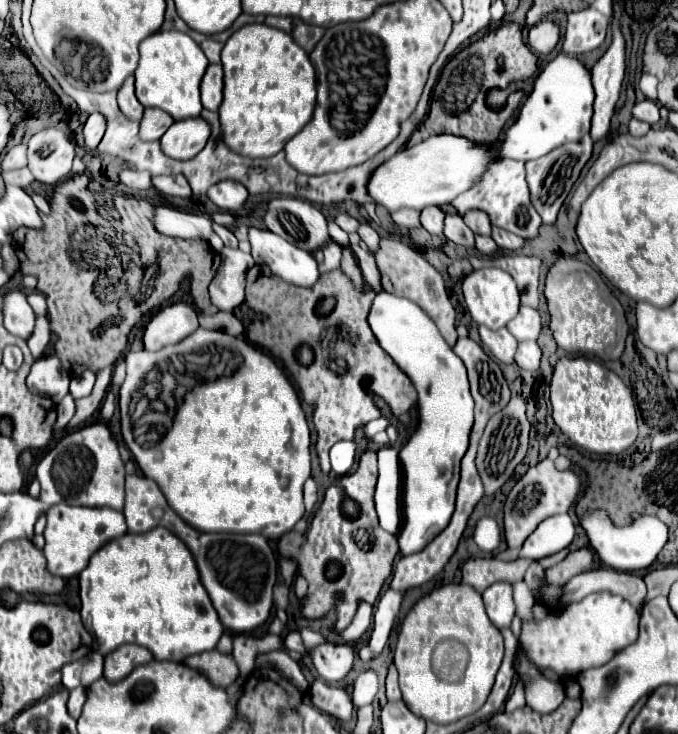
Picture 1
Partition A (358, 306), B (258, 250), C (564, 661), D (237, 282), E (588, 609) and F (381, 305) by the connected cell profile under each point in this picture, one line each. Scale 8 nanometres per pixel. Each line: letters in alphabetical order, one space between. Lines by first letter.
A
B
C E
D
F

